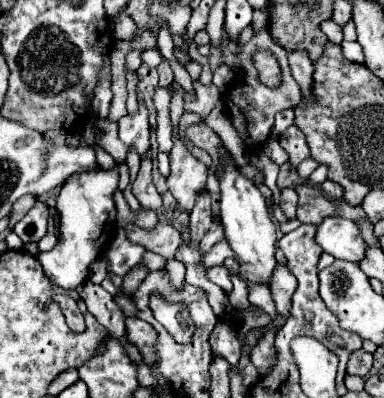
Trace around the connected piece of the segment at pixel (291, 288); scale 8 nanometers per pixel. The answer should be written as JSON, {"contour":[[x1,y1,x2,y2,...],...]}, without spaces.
{"contour":[[277,264,273,274,271,274,271,280,269,280,269,288,271,288,271,294,273,294,273,300,277,304,277,310,283,314,281,322,271,330,271,336,275,336,275,330,285,322,285,318,289,316,289,308,291,308,291,296,297,288,297,280,295,276,287,270,285,264]]}

